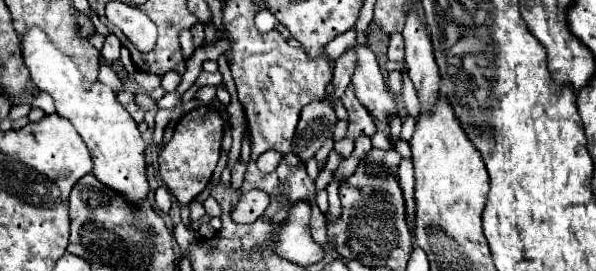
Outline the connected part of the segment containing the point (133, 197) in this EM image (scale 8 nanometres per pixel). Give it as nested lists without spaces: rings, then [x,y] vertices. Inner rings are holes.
[[[31,28],[23,36],[23,60],[29,68],[33,84],[51,94],[57,114],[67,118],[87,144],[95,164],[91,174],[99,182],[107,184],[107,188],[113,188],[117,194],[121,194],[129,204],[139,206],[149,194],[145,174],[145,142],[135,120],[117,102],[115,92],[101,82],[95,82],[91,90],[85,90],[75,62],[69,56],[63,56],[63,52],[59,52],[59,48],[47,40],[47,34],[41,28]]]

